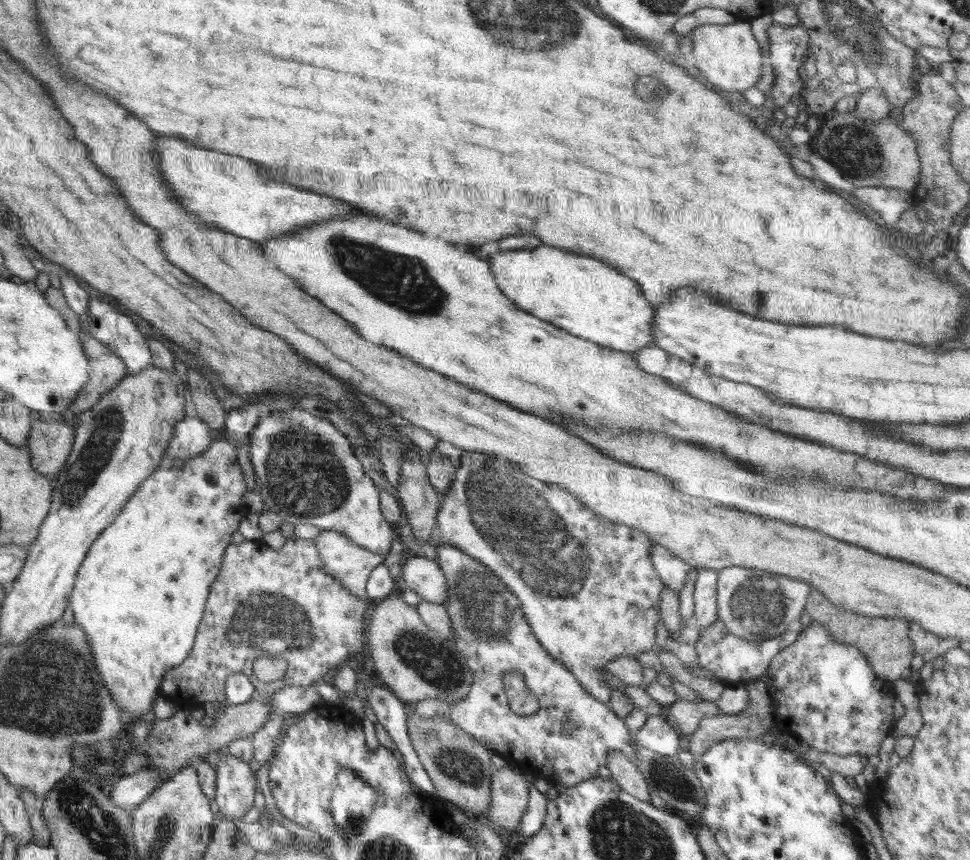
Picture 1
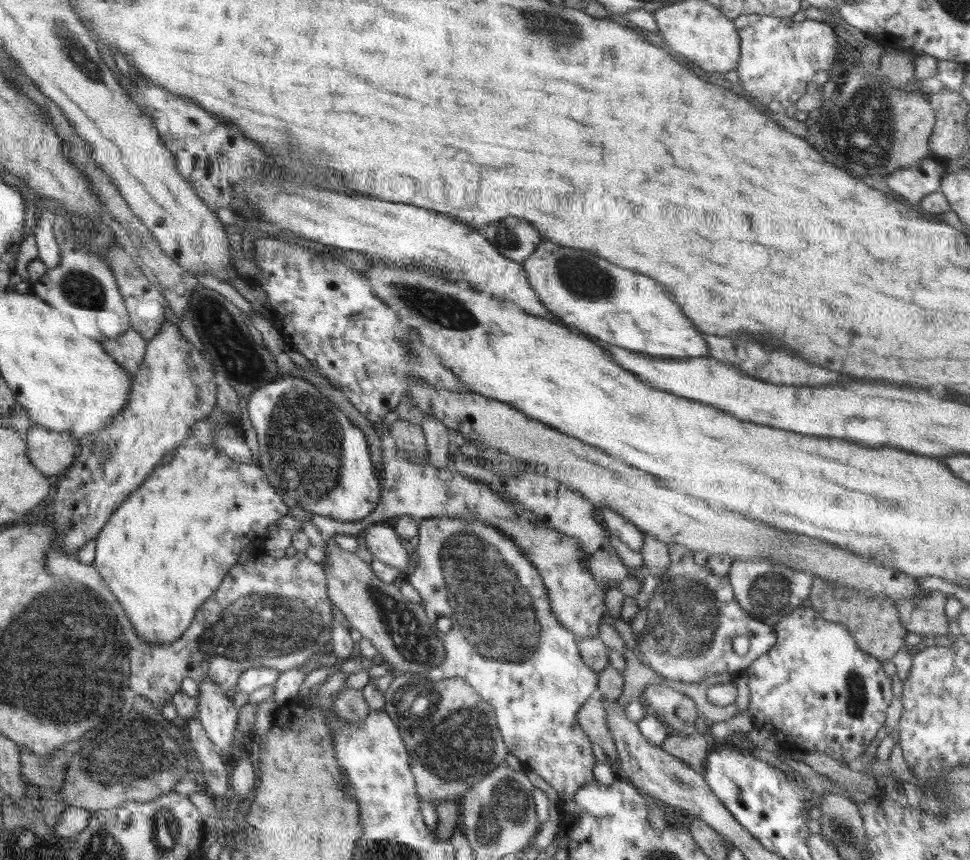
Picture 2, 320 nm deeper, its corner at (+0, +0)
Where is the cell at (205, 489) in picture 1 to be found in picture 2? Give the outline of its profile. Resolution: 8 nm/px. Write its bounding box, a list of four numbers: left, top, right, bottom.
[92,436,289,644]

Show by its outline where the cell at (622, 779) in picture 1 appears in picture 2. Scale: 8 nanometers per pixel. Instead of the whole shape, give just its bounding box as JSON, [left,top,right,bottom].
[577,695,618,763]

